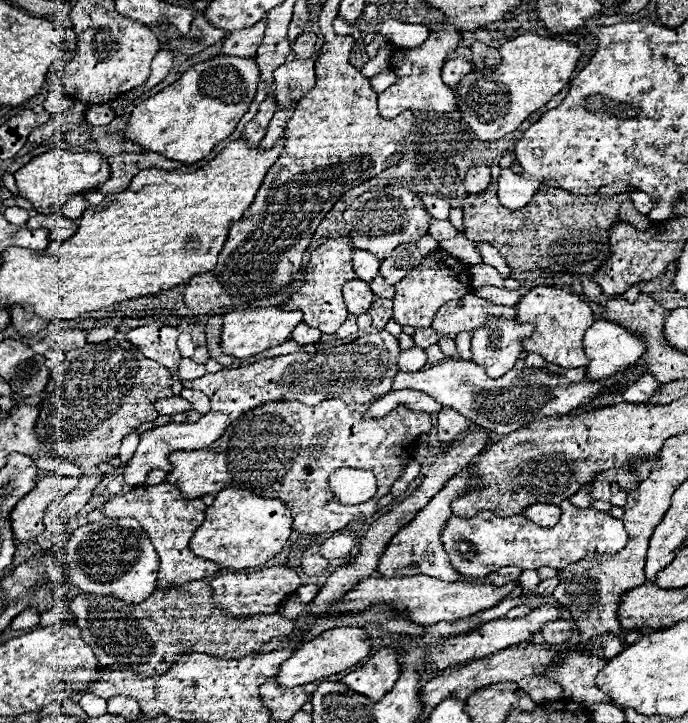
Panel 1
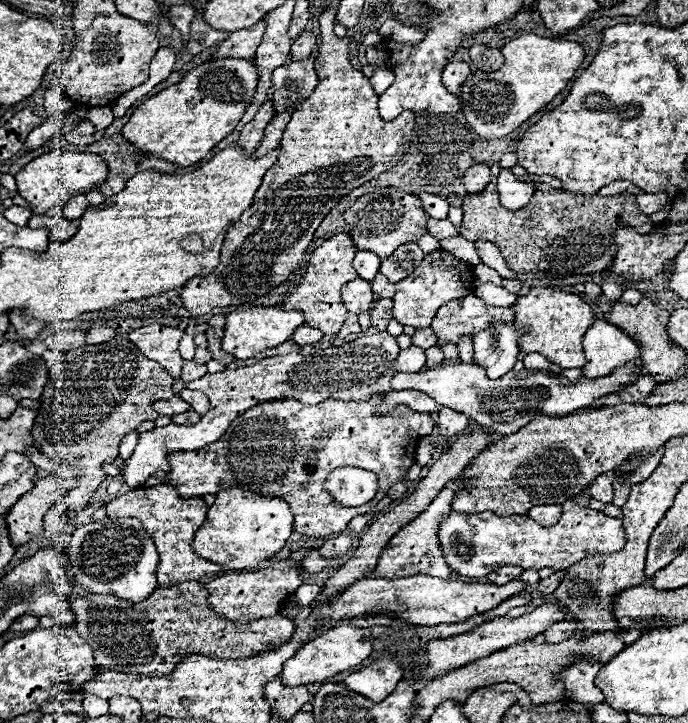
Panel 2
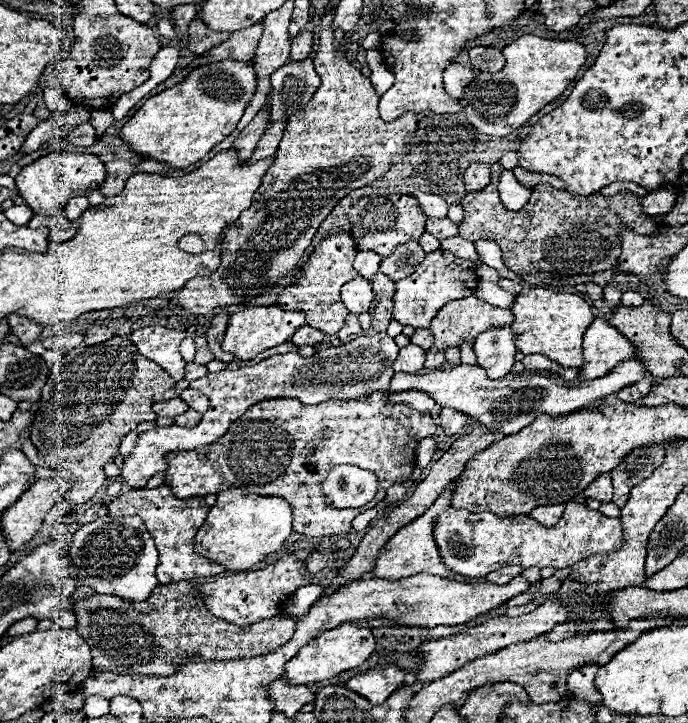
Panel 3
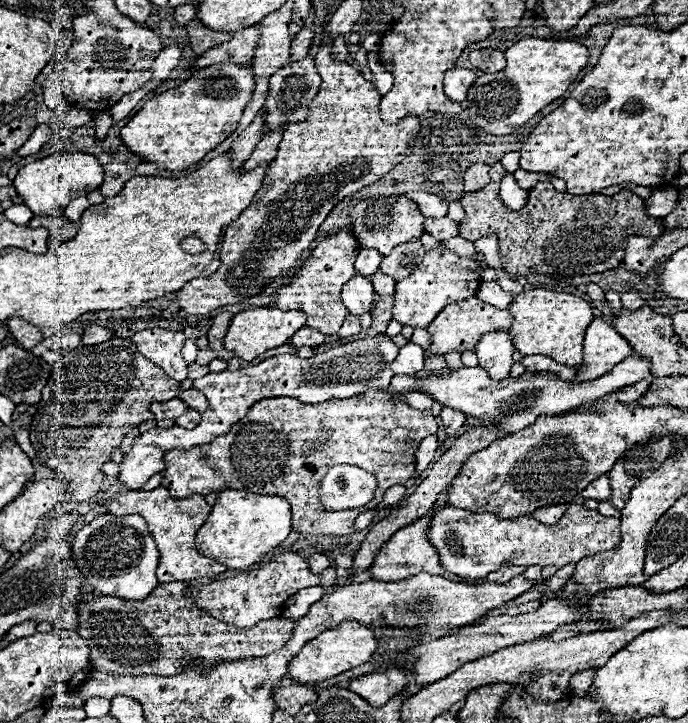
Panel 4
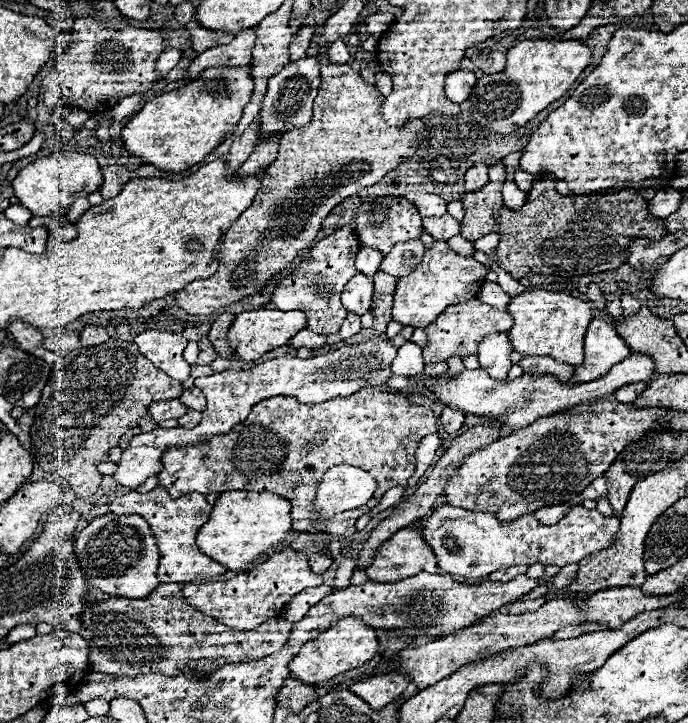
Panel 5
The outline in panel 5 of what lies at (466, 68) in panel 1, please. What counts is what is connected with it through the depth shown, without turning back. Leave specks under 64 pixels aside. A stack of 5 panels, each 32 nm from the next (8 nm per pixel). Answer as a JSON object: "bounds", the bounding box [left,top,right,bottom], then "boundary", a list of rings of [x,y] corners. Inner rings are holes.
{"bounds":[446,70,476,104],"boundary":[[[456,70],[452,74],[448,74],[446,78],[446,96],[448,100],[462,104],[468,100],[468,96],[472,94],[472,88],[476,86],[476,76],[470,70]]]}

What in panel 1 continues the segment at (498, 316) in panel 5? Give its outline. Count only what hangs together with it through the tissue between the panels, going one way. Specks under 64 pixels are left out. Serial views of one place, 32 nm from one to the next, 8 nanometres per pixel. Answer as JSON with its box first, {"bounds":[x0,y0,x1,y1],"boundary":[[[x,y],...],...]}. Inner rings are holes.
{"bounds":[434,294,514,340],"boundary":[[[466,294],[460,300],[452,300],[444,304],[436,312],[434,330],[438,336],[456,340],[460,332],[474,332],[476,328],[484,326],[484,320],[488,316],[500,316],[500,318],[514,318],[514,308],[510,306],[496,306],[490,304],[476,294]]]}

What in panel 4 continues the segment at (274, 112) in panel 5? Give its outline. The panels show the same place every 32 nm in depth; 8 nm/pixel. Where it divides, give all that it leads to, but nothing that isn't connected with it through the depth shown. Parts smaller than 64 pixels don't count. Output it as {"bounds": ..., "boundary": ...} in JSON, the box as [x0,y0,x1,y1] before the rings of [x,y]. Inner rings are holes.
{"bounds":[264,56,320,130],"boundary":[[[308,56],[304,60],[292,62],[288,66],[284,66],[282,70],[278,70],[272,78],[270,78],[270,90],[264,102],[264,130],[272,130],[272,128],[288,128],[288,124],[300,122],[300,120],[308,120],[308,112],[310,112],[310,104],[318,92],[320,86],[320,76],[316,72],[316,64],[314,57]]]}

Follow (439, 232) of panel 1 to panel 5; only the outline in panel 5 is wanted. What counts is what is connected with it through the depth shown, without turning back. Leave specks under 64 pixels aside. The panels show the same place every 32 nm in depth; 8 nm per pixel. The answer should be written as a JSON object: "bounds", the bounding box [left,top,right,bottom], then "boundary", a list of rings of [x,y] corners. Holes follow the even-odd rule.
{"bounds":[422,212,460,240],"boundary":[[[448,212],[444,216],[424,218],[422,224],[424,224],[424,230],[438,240],[450,240],[452,236],[460,234],[460,222],[456,222],[456,218],[452,218]]]}

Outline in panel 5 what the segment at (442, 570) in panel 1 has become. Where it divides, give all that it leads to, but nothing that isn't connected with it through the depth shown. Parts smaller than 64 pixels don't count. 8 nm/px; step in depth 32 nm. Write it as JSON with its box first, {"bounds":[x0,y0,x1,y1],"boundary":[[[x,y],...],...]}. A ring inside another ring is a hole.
{"bounds":[364,526,442,582],"boundary":[[[406,526],[404,530],[398,530],[390,540],[386,540],[374,554],[372,564],[364,570],[368,574],[370,582],[398,582],[410,576],[416,576],[418,572],[432,572],[432,574],[440,574],[442,570],[438,568],[436,556],[432,554],[432,550],[428,548],[428,544],[422,540],[420,536],[420,528],[416,526]]]}

